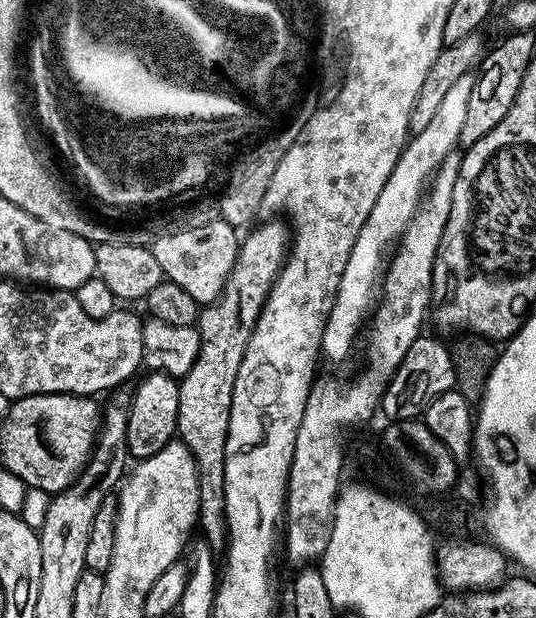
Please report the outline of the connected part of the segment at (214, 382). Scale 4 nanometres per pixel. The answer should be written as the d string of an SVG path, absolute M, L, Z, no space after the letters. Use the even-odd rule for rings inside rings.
M270 218L259 228L251 227L250 233L241 237L238 257L226 280L221 296L213 304L201 309L196 327L200 338L200 350L192 370L181 377L178 385L177 439L192 454L198 471L198 522L202 537L211 552L226 551L226 499L224 498L224 462L226 439L230 425L232 394L236 386L236 374L244 358L244 350L250 341L252 330L262 313L266 295L286 263L292 232L281 219Z

